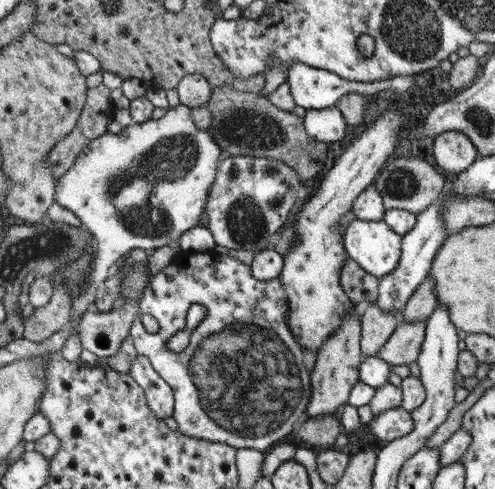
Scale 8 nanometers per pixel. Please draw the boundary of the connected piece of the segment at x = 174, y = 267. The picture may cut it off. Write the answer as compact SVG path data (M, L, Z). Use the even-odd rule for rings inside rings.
M179 252L161 272L149 278L149 284L137 304L139 314L153 316L159 330L155 334L147 334L135 314L129 338L133 340L137 356L147 356L153 370L171 388L171 418L175 420L179 434L211 444L225 444L233 450L249 448L257 452L265 452L285 434L291 434L293 424L305 414L305 404L311 392L311 376L303 362L305 352L297 344L297 336L289 324L289 296L279 278L257 280L251 266L225 254ZM191 304L205 306L205 318L191 330L189 344L181 352L171 352L167 348L167 340L185 328L185 312Z

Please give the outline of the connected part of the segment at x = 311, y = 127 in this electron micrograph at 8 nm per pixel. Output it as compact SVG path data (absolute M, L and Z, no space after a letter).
M337 106L325 110L305 110L303 128L311 140L321 144L333 144L337 140L343 140L347 122Z

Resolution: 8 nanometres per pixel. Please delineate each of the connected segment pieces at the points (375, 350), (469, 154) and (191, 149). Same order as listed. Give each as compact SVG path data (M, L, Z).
M371 306L361 316L361 352L363 352L363 356L377 356L397 326L399 326L397 314L385 314L377 306Z
M447 130L435 136L431 154L435 160L435 168L445 176L463 174L479 158L473 142L459 130Z
M169 108L159 120L129 124L119 134L105 134L89 142L79 160L61 176L55 202L69 208L95 240L91 262L85 264L85 276L79 284L79 294L73 296L73 316L69 320L69 336L61 348L61 358L77 362L83 350L79 322L91 302L101 302L107 296L105 280L117 272L117 262L129 256L131 250L153 252L157 248L175 246L177 240L197 228L213 180L217 180L221 146L203 130L197 130L189 116L191 108Z

